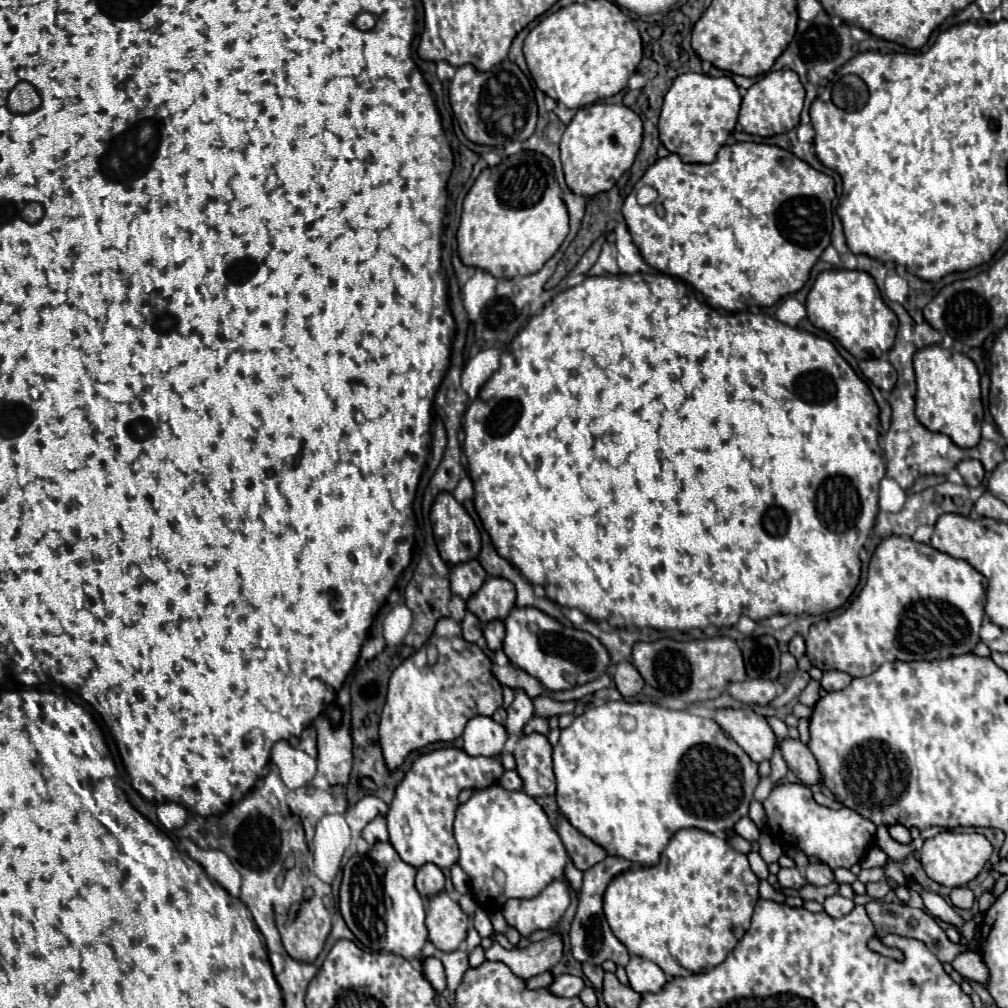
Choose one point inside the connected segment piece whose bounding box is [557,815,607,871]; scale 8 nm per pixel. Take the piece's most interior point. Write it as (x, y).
(584, 853)

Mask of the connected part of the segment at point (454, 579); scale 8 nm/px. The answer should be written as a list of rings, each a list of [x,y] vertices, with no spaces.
[[[467,561],[451,567],[451,591],[463,601],[467,601],[473,593],[477,593],[485,579],[487,573],[479,565],[479,561]]]

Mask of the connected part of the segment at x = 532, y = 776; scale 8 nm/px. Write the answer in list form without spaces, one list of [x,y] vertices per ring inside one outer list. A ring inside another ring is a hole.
[[[533,733],[521,735],[514,750],[516,771],[523,781],[523,793],[545,797],[555,793],[555,775],[551,765],[551,745],[547,737]]]

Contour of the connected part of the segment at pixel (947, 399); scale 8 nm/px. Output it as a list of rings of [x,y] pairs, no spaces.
[[[939,345],[923,347],[913,357],[917,379],[917,419],[933,433],[943,433],[959,447],[975,447],[981,439],[983,401],[977,365],[953,349],[941,349]]]

